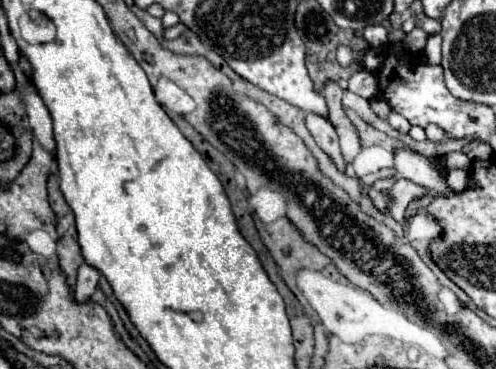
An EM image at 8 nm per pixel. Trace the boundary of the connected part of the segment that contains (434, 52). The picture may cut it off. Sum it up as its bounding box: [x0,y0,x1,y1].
[424,34,442,64]

